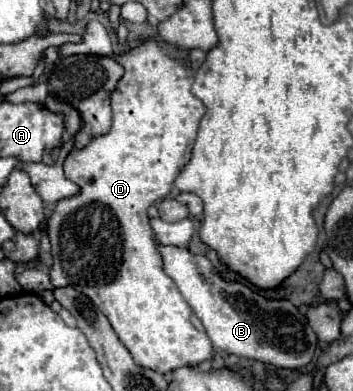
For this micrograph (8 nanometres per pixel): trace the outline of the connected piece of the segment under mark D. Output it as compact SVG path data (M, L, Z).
M153 40L117 56L115 60L125 68L125 74L111 96L113 126L109 134L93 138L83 150L69 152L63 164L65 176L81 186L81 194L57 202L53 216L47 222L47 234L53 246L53 266L49 276L55 288L71 286L93 300L93 304L109 318L135 364L167 374L179 366L201 364L211 356L213 344L205 332L199 332L191 324L189 304L183 300L175 282L163 272L147 208L169 194L175 176L191 158L199 120L207 108L191 94L191 68L185 66L183 60L171 60Z

